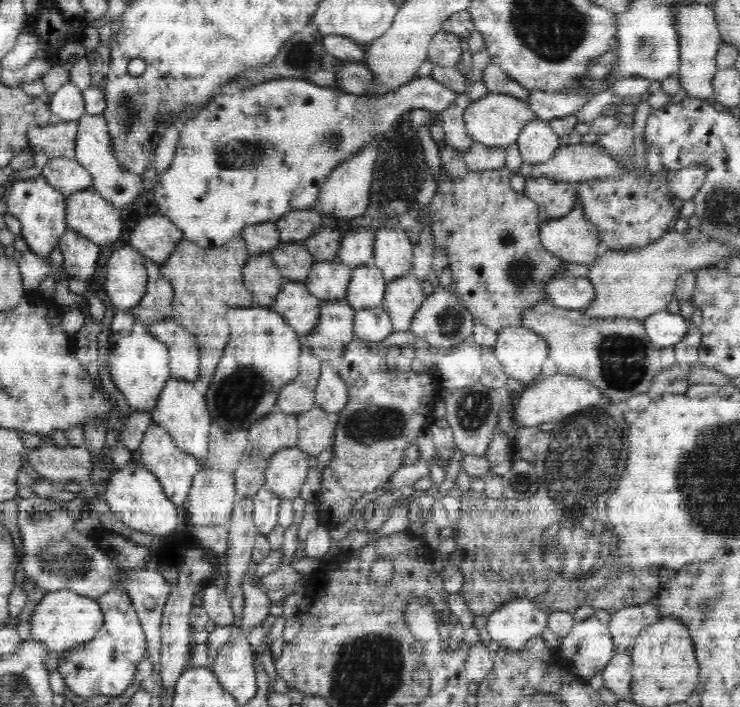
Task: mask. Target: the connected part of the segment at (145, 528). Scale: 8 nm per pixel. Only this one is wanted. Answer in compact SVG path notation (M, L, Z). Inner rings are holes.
M131 460L122 470L113 469L102 489L102 494L102 499L107 502L111 511L115 512L117 520L132 529L152 535L165 535L176 528L177 506L168 499L156 476L140 463L136 464Z

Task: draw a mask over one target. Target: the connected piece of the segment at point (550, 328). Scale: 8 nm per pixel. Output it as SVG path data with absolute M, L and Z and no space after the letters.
M543 301L523 315L521 327L532 330L545 338L549 347L549 358L556 363L558 373L589 380L592 386L598 388L612 403L624 405L628 398L647 393L653 378L662 370L661 349L650 341L641 320L634 318L597 320L589 318L582 309L566 310Z

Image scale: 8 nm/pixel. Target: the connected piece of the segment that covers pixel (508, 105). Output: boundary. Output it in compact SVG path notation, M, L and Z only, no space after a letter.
M488 93L472 101L470 106L464 110L464 122L468 135L476 142L489 147L507 147L509 144L516 143L520 130L536 118L536 113L526 101L502 93Z

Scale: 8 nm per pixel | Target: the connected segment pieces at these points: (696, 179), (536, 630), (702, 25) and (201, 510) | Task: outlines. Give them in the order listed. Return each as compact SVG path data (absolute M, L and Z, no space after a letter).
M702 165L689 166L680 170L668 170L666 183L677 203L693 198L706 180L706 169Z
M517 598L503 604L488 616L486 630L496 646L521 649L546 628L548 614L528 598Z
M686 3L675 6L675 27L680 47L679 80L682 89L687 96L711 100L713 90L713 78L719 69L716 64L716 57L722 42L716 15L712 6L704 3Z
M201 469L193 478L187 498L189 522L194 526L228 523L237 499L233 474Z

